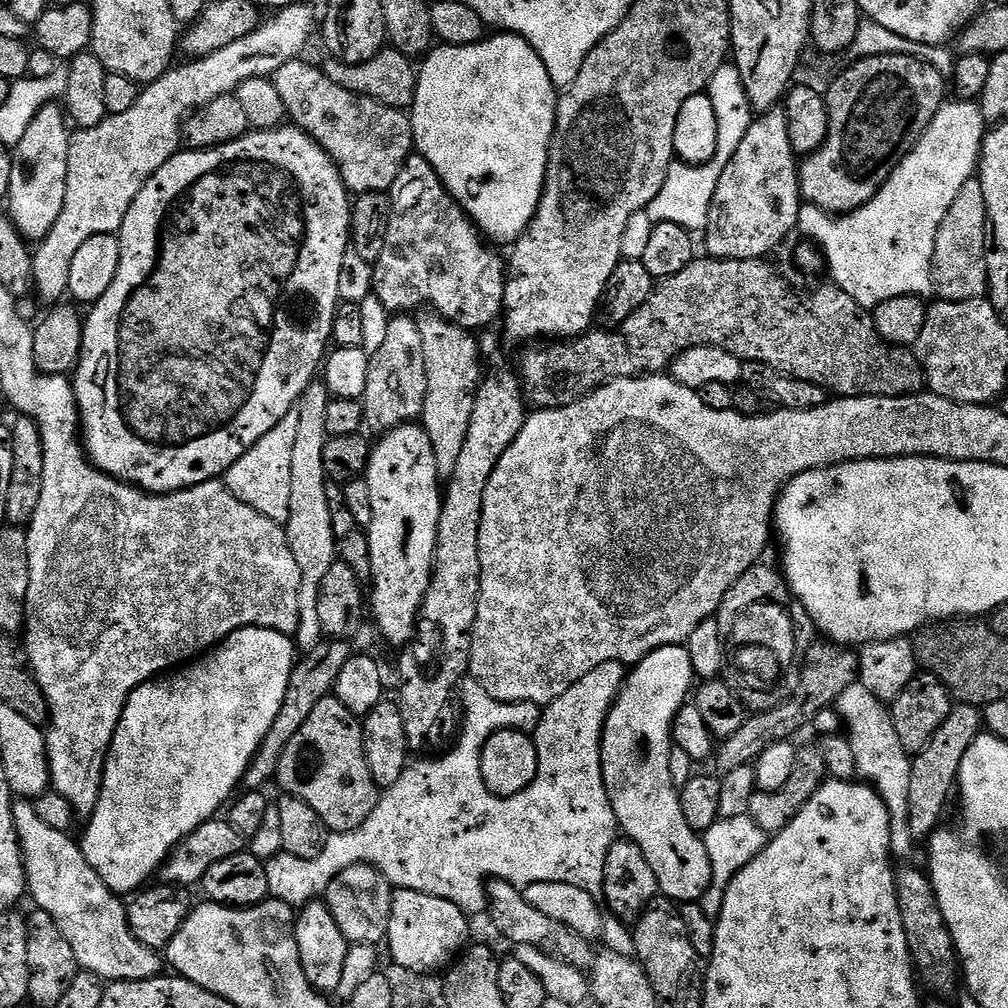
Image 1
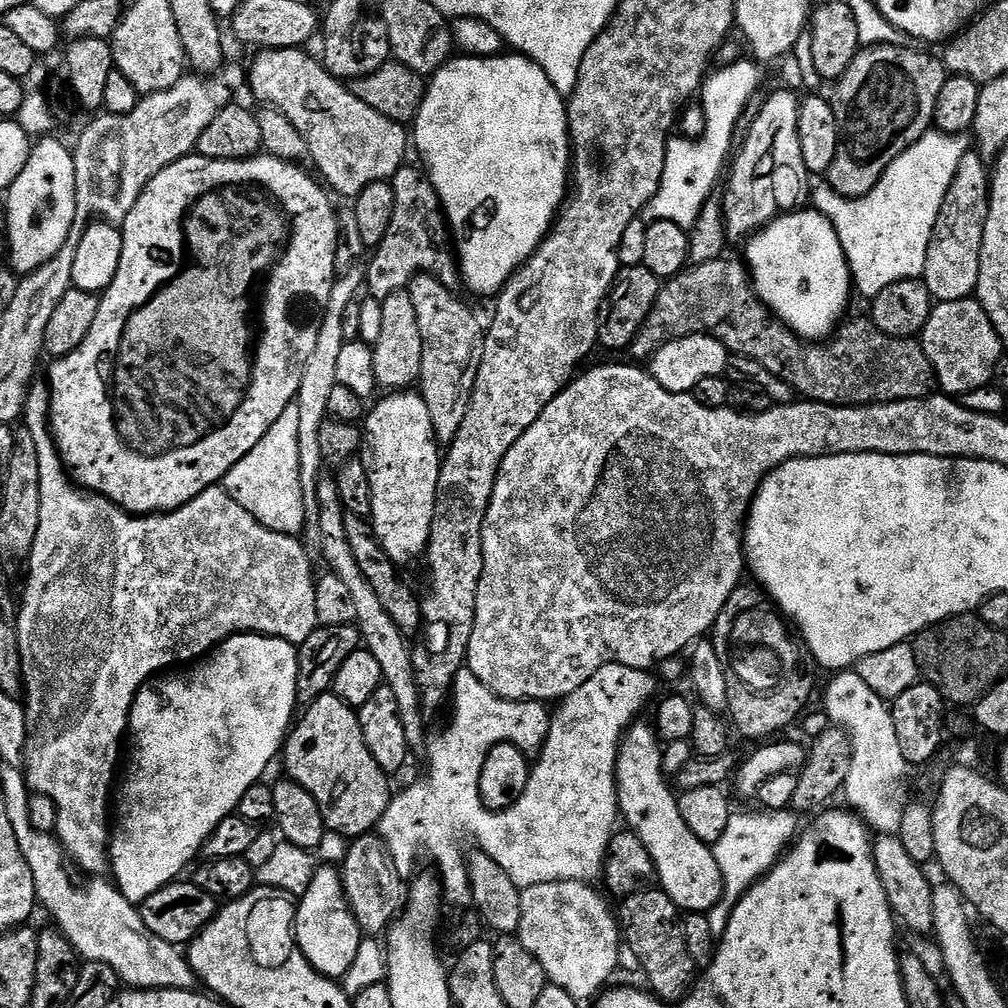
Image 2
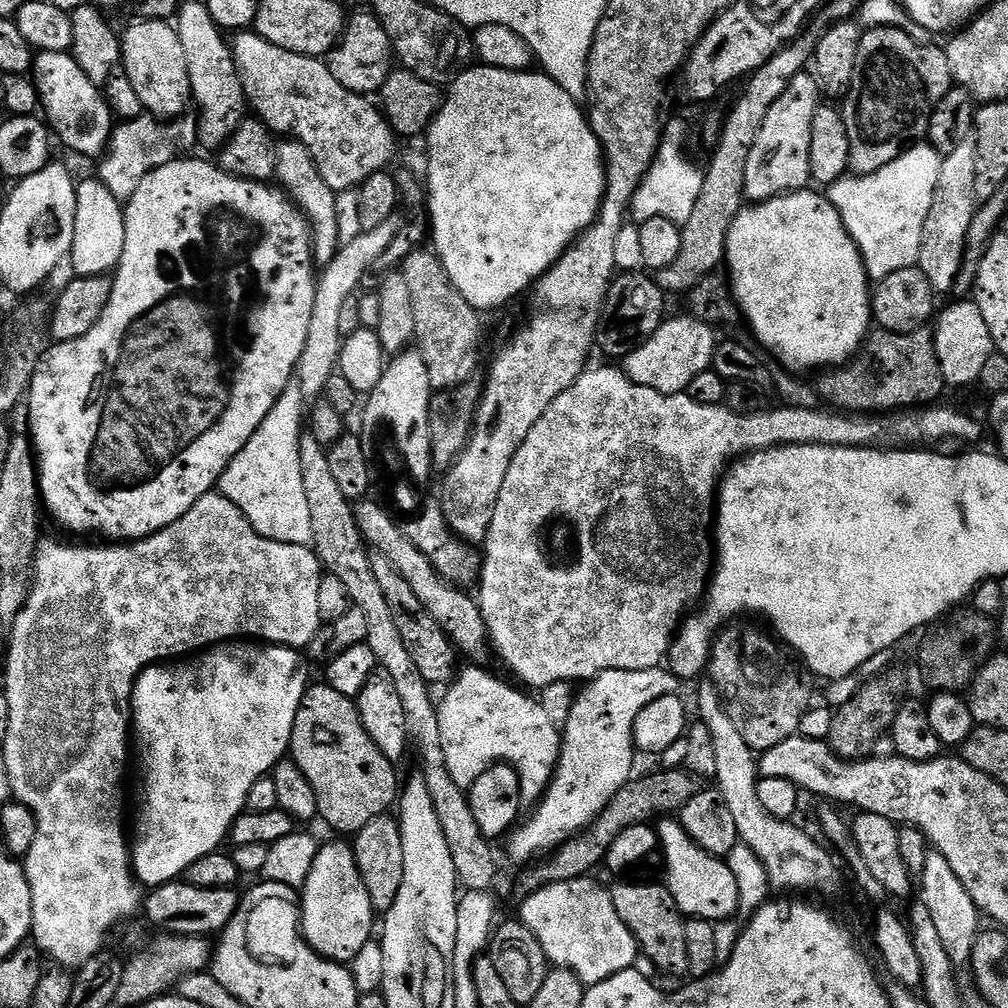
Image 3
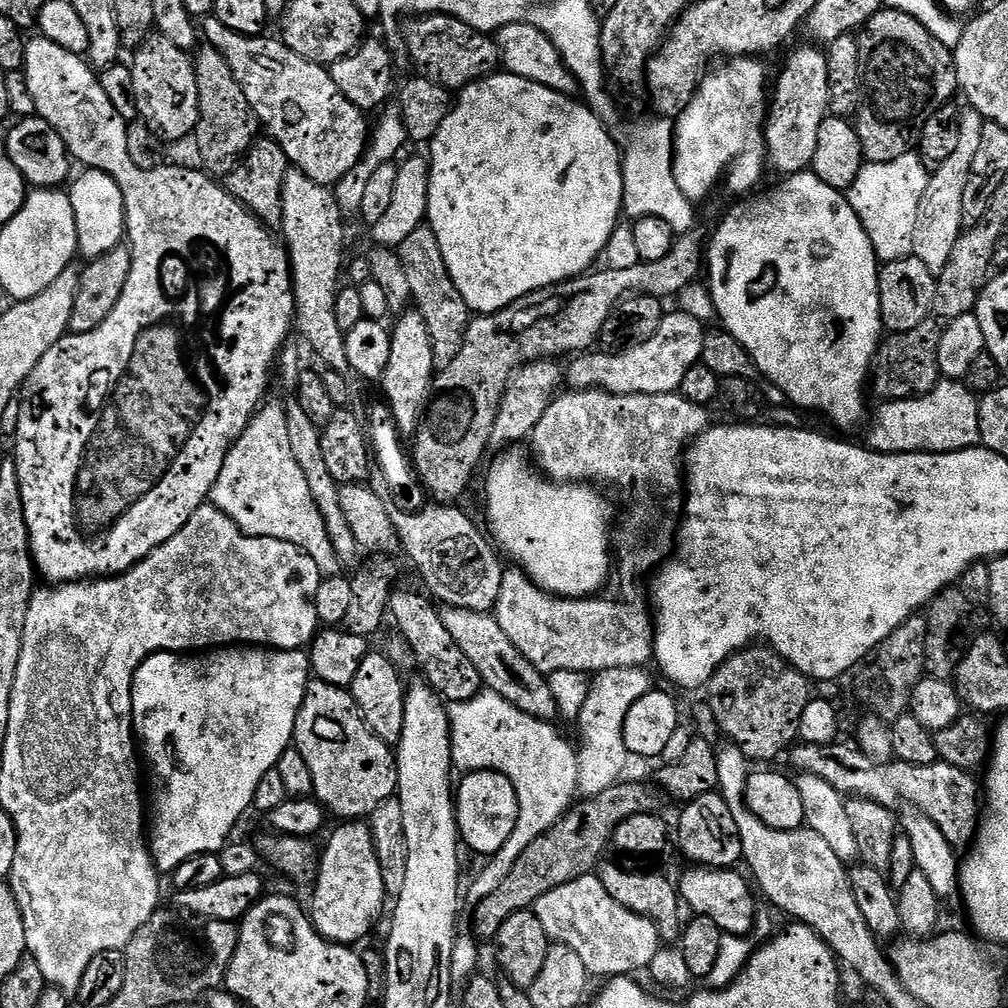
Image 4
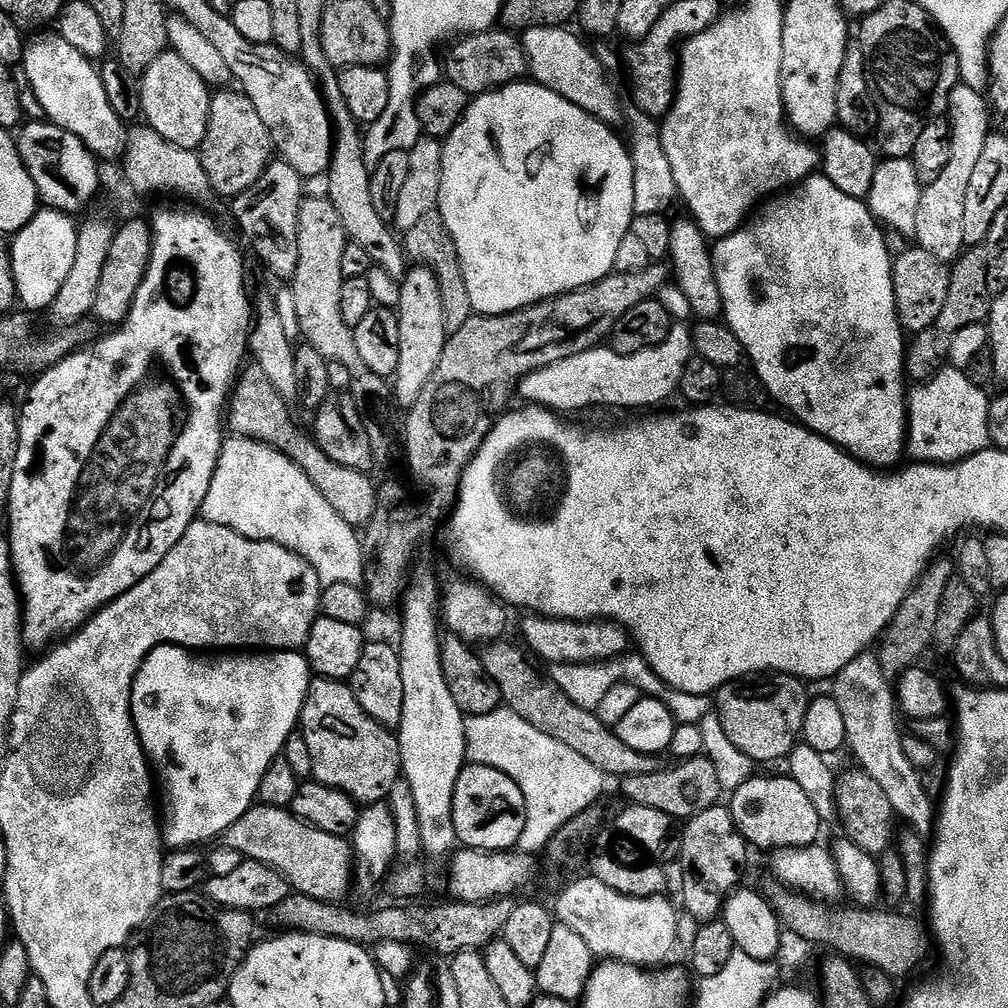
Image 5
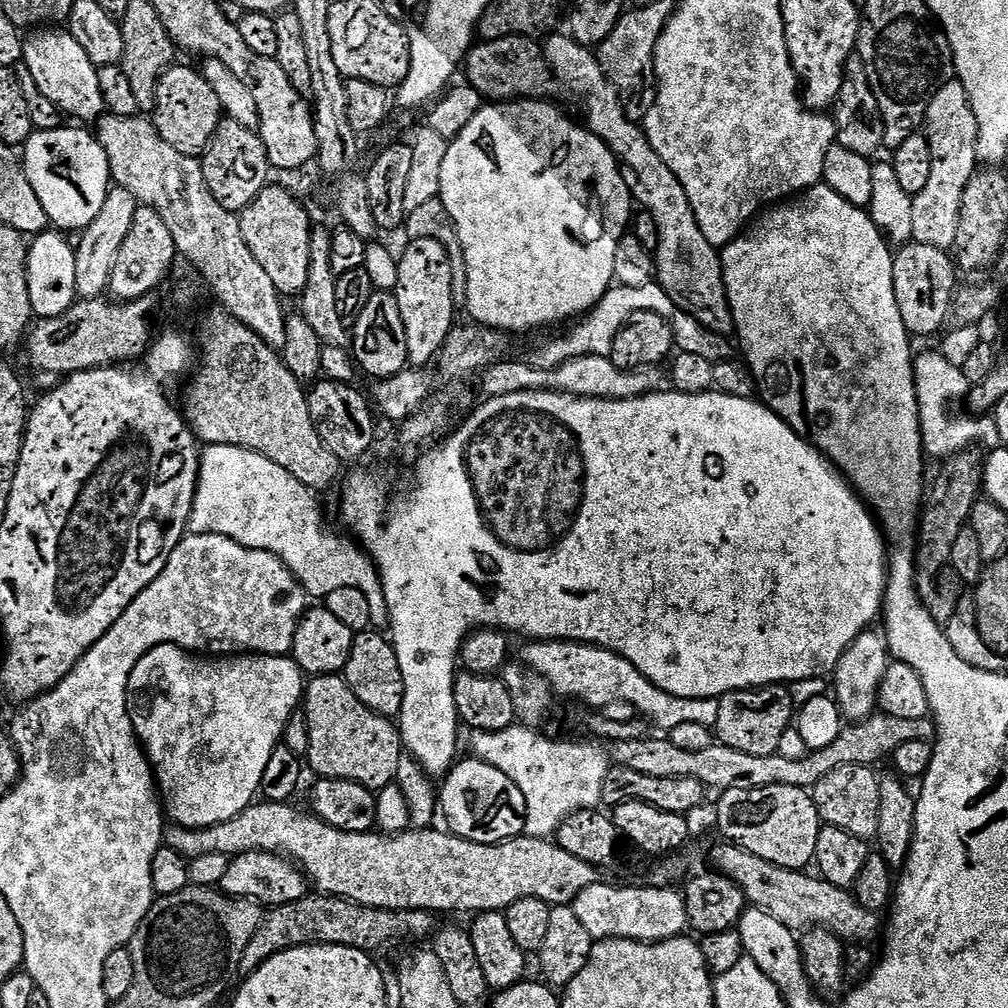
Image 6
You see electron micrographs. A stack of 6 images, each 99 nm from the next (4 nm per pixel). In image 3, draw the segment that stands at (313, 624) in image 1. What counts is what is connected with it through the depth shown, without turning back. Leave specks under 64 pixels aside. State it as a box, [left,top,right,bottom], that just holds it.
[294,215,402,402]

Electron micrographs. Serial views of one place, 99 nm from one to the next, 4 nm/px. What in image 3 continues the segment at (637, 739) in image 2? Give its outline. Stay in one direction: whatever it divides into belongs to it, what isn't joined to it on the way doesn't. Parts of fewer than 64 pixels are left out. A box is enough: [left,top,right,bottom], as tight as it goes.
[658,818,739,922]

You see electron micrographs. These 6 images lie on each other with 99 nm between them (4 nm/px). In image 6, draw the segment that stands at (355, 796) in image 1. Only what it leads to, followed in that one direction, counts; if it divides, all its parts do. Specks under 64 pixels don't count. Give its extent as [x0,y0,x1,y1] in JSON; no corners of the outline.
[302,675,402,790]

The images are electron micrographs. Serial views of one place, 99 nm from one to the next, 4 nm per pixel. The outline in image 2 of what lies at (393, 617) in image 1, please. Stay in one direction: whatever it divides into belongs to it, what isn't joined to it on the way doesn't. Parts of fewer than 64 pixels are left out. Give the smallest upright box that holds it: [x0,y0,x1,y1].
[362,390,442,566]

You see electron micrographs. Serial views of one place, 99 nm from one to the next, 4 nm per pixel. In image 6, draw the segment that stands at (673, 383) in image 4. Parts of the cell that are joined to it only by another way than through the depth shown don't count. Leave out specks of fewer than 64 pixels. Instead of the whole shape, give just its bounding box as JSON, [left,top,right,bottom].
[482,356,661,400]

